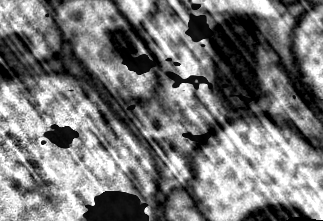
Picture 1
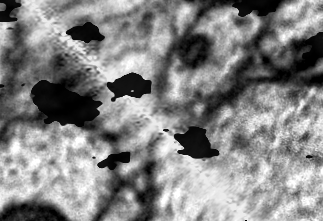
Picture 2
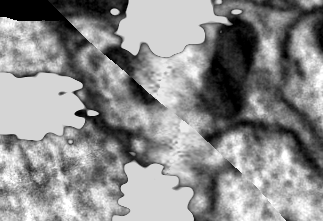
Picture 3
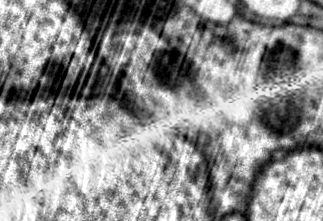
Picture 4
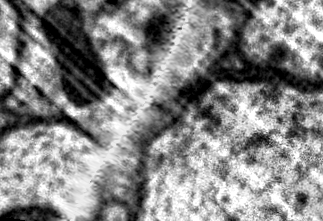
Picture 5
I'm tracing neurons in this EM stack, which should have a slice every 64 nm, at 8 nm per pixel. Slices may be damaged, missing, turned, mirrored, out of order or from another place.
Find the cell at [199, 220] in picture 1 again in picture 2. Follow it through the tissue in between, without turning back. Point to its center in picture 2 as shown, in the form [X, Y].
[124, 206]

